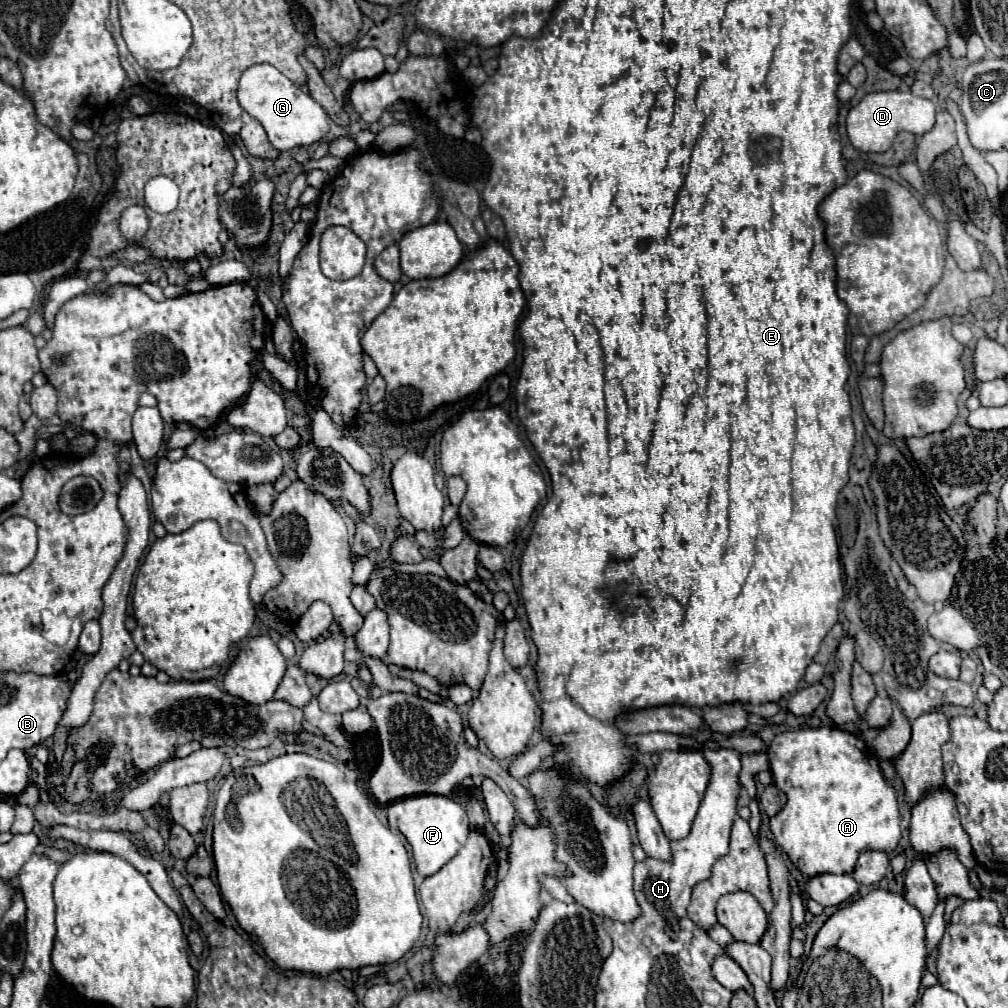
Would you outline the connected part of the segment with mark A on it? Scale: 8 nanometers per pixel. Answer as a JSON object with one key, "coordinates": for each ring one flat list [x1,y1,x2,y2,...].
{"coordinates":[[837,727,785,731,773,739,767,755,775,785,787,795,785,807,769,819,769,827,775,835,777,845,789,855,791,863,805,877,813,877,819,873,853,873,859,853,867,849,891,853,897,847,901,839,901,817,895,789,887,783,875,753,865,745,865,741,857,739,857,735,841,731]]}

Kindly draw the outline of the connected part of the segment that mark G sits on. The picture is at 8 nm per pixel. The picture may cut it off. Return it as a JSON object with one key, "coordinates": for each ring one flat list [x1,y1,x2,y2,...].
{"coordinates":[[269,63,251,65,241,75,237,99,241,107,265,127,271,145,279,151,317,143,329,131,329,117,323,107,315,99,311,99,303,87,291,83,281,71,277,71]]}

